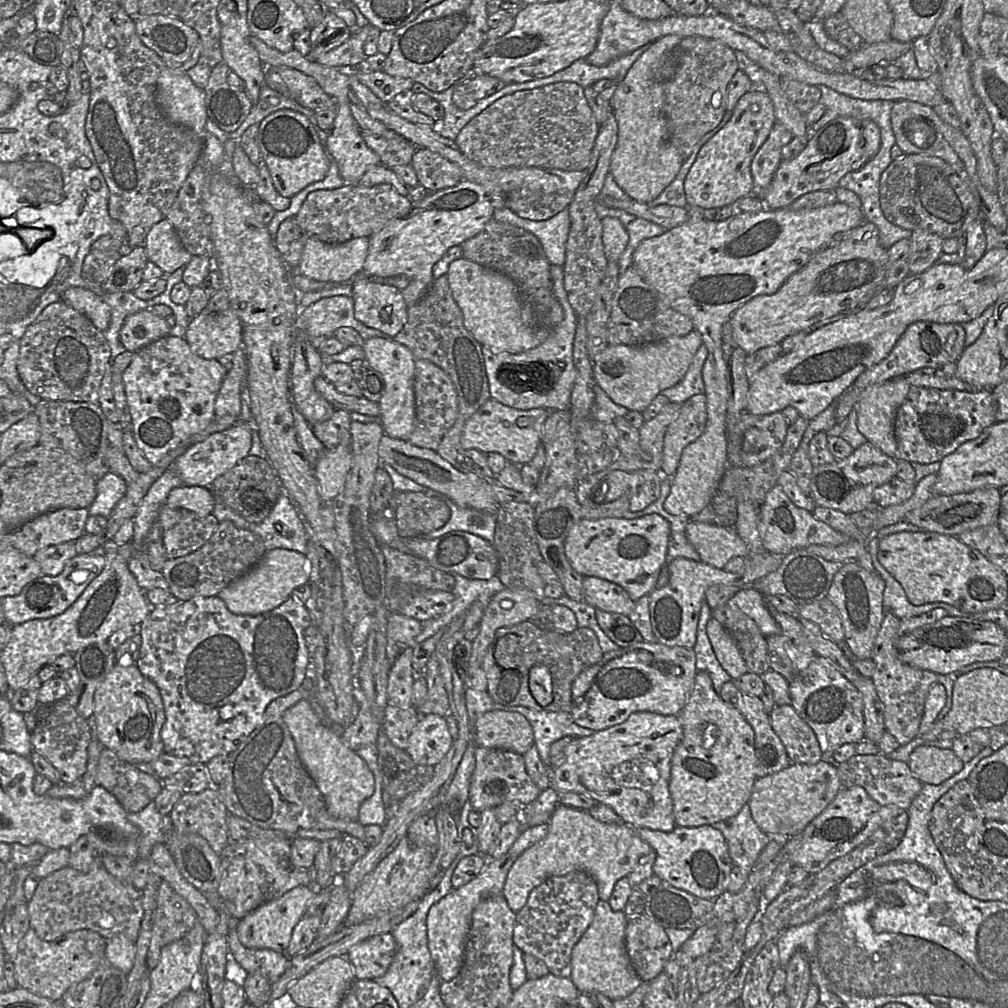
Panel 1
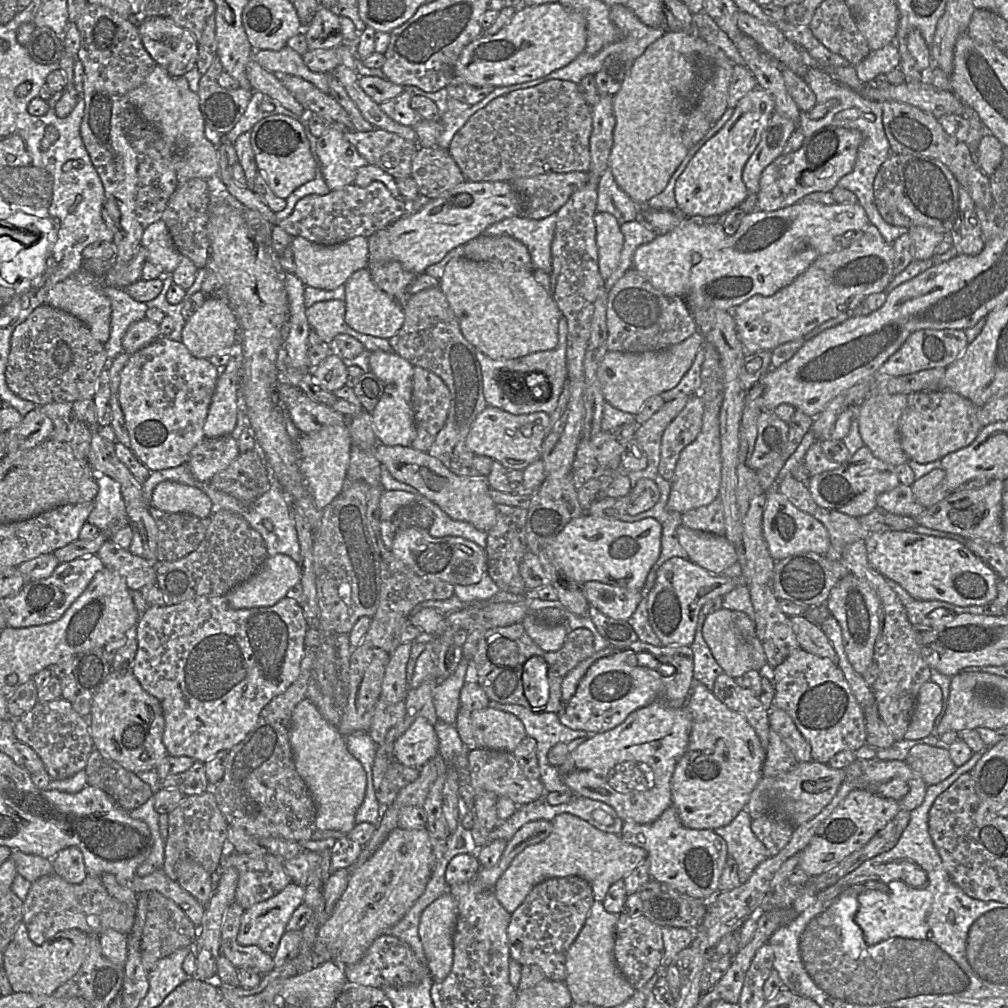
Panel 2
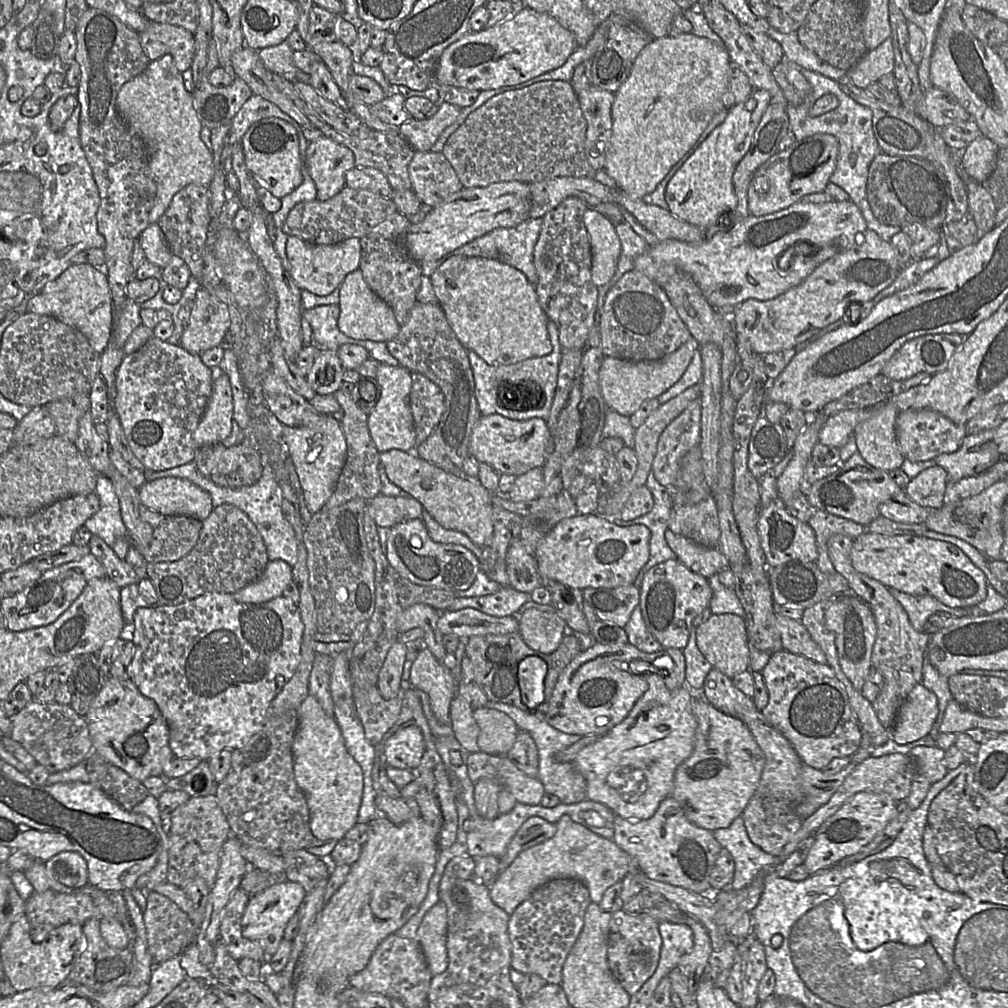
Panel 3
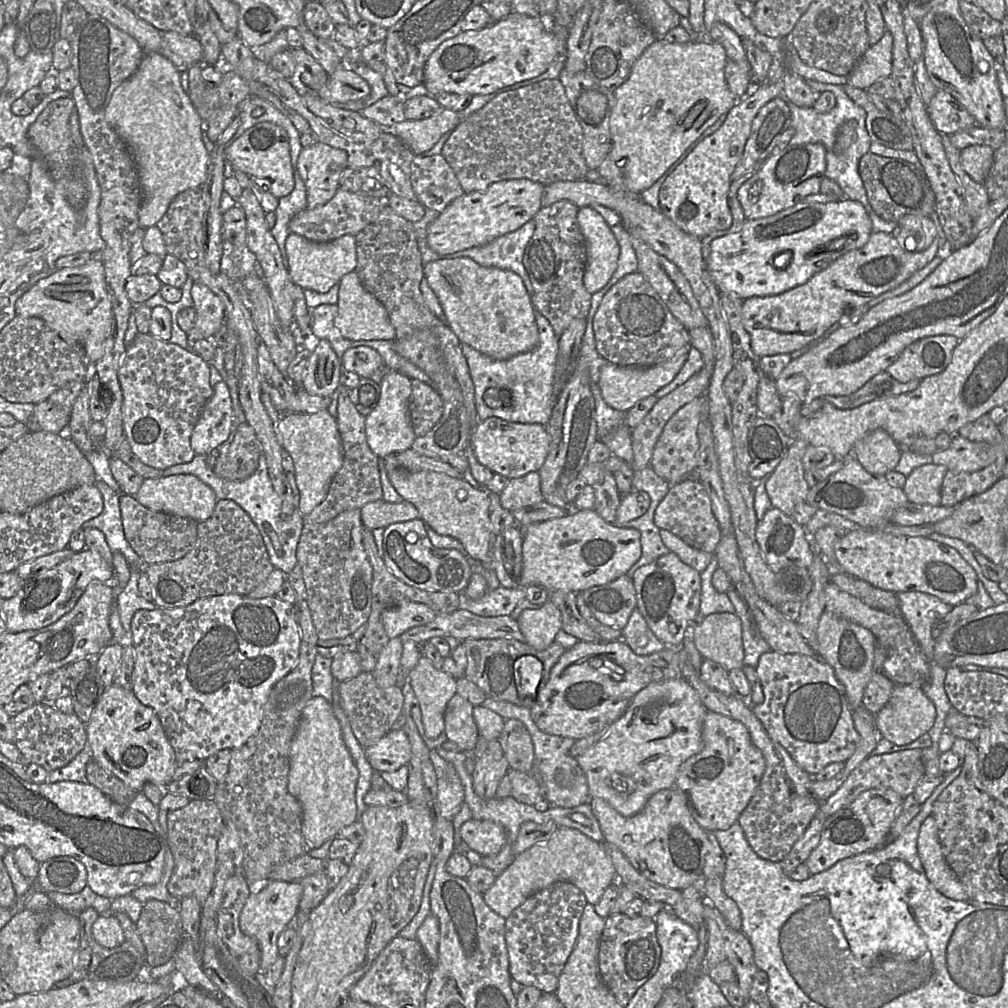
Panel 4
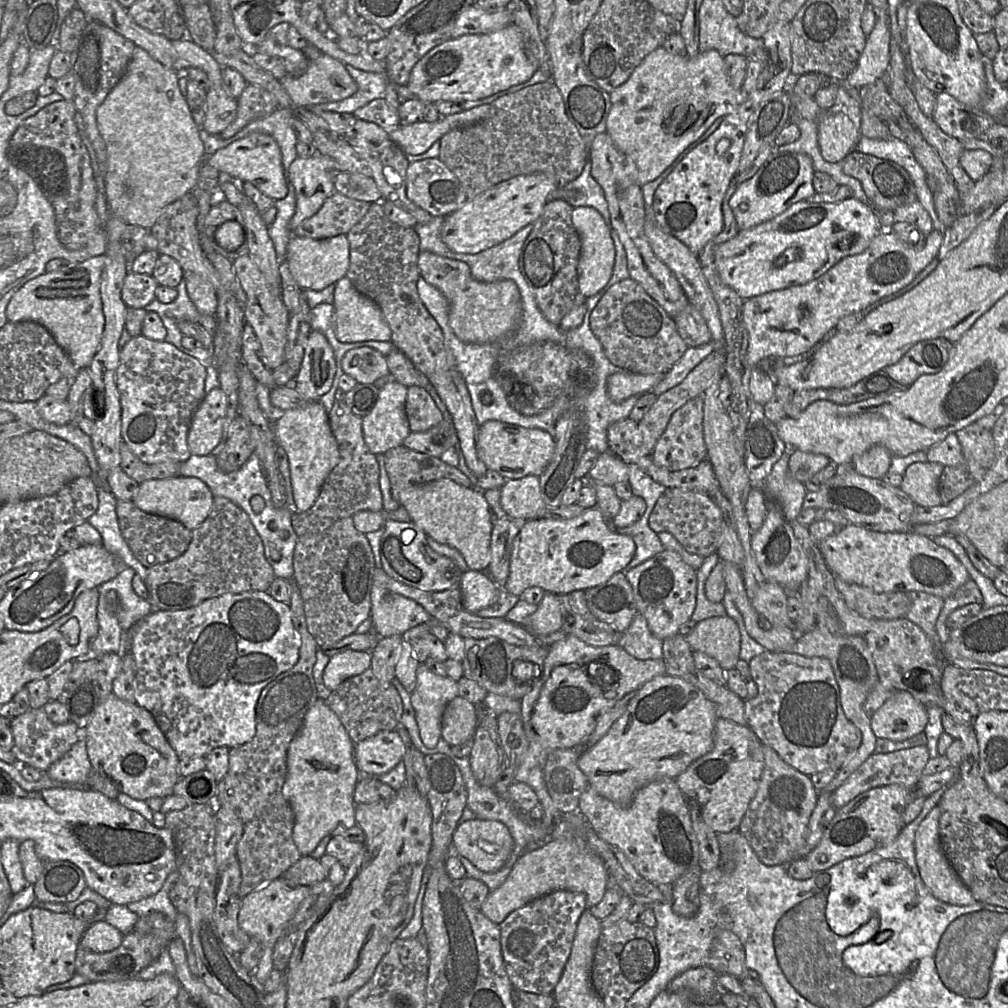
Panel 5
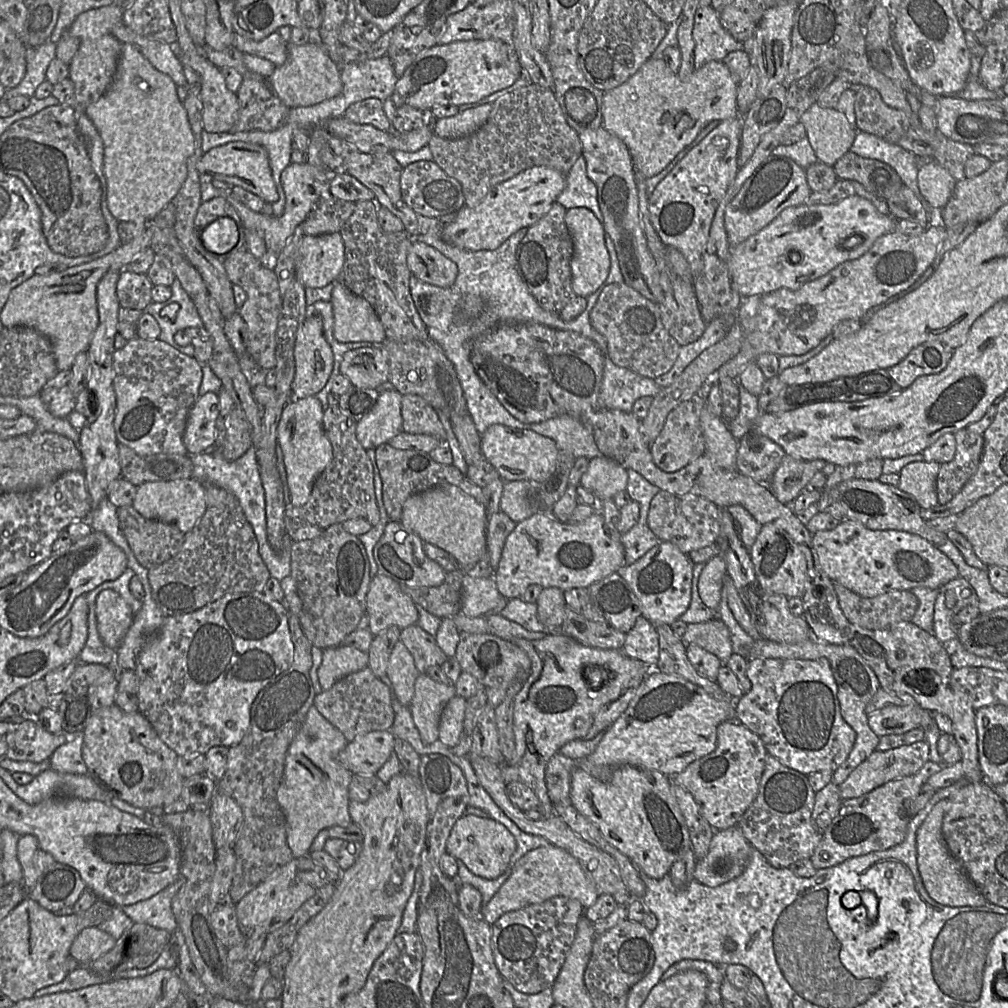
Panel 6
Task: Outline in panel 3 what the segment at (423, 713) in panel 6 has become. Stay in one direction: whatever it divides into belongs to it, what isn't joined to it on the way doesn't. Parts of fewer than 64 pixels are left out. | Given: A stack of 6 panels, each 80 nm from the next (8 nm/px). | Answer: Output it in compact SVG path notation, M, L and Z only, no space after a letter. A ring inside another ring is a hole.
M427 648L418 652L417 658L412 664L410 685L427 694L433 715L440 724L450 724L450 704L457 694L457 683L451 674L451 670L447 669L443 662L440 663Z

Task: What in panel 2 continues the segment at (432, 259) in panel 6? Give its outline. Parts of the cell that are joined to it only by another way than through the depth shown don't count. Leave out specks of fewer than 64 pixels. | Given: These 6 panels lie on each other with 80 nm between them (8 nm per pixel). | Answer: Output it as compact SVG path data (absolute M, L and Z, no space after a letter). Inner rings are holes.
M451 259L439 280L439 288L455 314L468 342L491 359L515 359L552 350L558 342L562 313L551 293L534 278L532 270L520 270L499 261Z

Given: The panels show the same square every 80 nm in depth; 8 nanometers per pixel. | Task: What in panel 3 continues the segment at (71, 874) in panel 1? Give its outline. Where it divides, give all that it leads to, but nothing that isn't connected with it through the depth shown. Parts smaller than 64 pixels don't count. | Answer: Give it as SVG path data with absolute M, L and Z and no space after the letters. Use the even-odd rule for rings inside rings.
M90 884L75 889L74 893L54 890L34 892L25 902L25 914L30 923L30 938L34 943L43 942L56 927L67 923L83 924L90 918L116 917L116 908L109 894Z

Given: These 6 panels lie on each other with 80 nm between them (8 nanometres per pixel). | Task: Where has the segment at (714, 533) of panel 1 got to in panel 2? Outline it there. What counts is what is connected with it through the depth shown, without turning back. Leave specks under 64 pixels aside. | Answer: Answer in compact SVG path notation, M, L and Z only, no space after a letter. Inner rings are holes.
M679 526L677 539L693 563L709 573L720 575L724 569L737 562L737 552L724 535Z

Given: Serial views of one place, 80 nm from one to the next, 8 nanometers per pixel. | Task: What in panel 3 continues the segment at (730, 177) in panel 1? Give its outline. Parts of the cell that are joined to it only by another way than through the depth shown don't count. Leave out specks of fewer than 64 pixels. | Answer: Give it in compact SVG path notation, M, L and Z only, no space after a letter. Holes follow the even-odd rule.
M754 89L744 101L729 110L725 121L709 134L668 182L665 200L672 215L699 229L706 229L716 225L725 211L735 212L738 198L733 174L748 152L755 130L771 102L768 91Z

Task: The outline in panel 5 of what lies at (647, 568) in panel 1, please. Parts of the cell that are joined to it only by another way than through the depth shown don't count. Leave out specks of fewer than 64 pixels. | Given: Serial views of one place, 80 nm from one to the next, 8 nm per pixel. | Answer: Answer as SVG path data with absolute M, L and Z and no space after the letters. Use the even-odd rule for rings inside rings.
M587 508L570 519L538 518L527 520L513 542L510 571L503 588L521 596L529 587L537 586L556 595L569 594L576 590L587 590L608 581L621 572L633 559L636 551L634 540L628 535L611 531L599 508Z

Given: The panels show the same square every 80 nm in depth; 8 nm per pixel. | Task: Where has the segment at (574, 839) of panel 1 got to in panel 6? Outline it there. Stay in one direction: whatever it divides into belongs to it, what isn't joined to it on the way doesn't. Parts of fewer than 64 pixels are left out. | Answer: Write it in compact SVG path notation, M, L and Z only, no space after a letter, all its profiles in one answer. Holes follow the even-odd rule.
M550 844L526 853L520 858L507 881L493 898L481 909L481 917L493 925L502 915L539 904L556 896L578 900L586 910L597 901L599 893L594 883L586 876L576 858L567 851Z

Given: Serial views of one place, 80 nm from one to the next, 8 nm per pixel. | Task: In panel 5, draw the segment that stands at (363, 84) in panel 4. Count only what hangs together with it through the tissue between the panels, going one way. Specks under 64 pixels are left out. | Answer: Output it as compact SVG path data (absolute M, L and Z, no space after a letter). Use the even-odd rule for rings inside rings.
M322 53L310 60L303 74L287 74L279 80L296 107L312 107L344 100L357 92L358 86L345 66L340 60Z

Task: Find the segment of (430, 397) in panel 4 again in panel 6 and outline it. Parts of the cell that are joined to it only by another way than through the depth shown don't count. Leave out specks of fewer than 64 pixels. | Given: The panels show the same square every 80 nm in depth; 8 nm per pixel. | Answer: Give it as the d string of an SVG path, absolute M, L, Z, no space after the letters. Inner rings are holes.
M405 394L401 400L403 432L428 434L446 440L437 411L421 396Z

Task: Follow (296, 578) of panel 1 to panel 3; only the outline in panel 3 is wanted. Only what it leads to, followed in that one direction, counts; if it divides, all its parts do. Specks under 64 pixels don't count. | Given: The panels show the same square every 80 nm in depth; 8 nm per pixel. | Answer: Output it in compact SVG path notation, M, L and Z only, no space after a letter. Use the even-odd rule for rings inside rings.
M283 560L269 561L262 575L254 582L233 593L237 602L248 604L259 604L268 602L273 598L282 596L284 589L293 582L292 567Z

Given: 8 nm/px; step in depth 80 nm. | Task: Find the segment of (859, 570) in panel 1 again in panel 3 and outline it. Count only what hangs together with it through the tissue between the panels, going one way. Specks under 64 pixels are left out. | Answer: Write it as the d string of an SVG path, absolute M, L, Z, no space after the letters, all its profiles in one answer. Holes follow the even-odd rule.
M851 593L828 600L824 613L826 627L834 634L838 662L854 688L861 691L870 668L876 639L876 624L869 606Z

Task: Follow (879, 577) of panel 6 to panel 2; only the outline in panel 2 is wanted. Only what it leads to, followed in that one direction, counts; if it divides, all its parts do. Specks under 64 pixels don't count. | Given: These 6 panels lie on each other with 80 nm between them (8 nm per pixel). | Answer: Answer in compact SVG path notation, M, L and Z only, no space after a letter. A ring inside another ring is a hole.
M886 531L871 532L864 544L871 567L898 583L914 599L980 606L990 604L997 596L998 575L956 540L912 531Z

